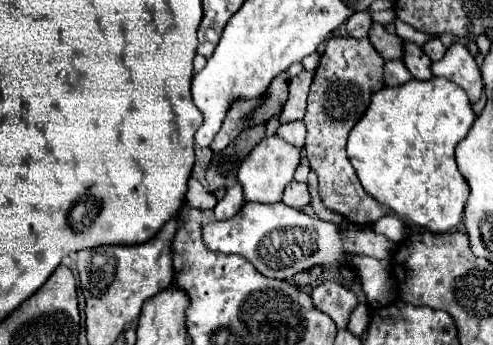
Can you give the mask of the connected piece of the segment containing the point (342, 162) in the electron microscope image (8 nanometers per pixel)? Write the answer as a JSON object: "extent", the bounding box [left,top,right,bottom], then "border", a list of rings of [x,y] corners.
{"extent":[303,38,391,224],"border":[[[331,38],[315,72],[307,114],[303,118],[307,124],[305,152],[311,170],[315,170],[319,176],[319,194],[323,204],[351,224],[375,224],[381,216],[391,212],[385,204],[377,202],[361,188],[361,182],[345,154],[349,130],[365,114],[371,94],[383,88],[383,64],[385,60],[367,38]]]}

